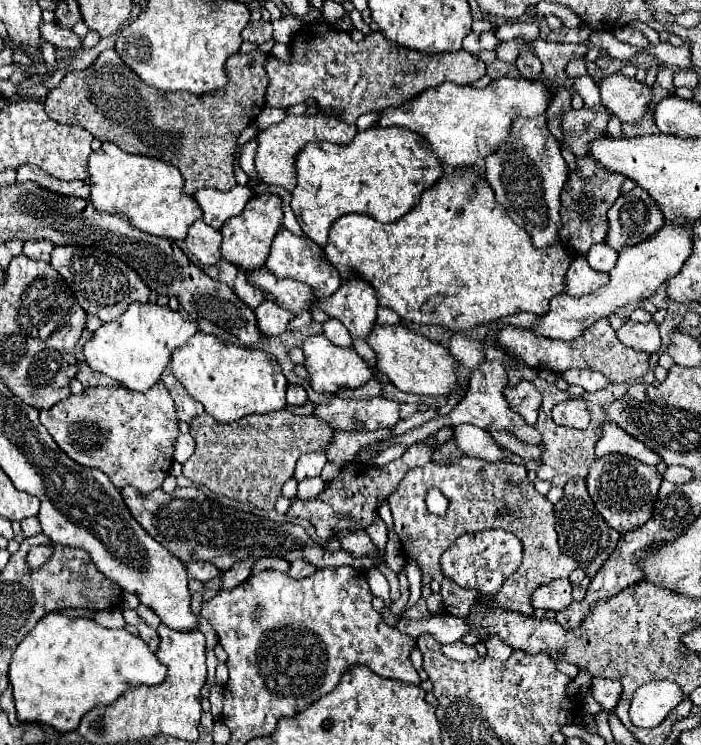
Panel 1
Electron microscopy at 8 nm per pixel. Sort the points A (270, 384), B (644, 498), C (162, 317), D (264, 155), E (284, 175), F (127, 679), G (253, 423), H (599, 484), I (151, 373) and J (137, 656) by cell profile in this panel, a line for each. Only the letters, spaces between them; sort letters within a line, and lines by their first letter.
A
B H
C I
D E
F J
G

